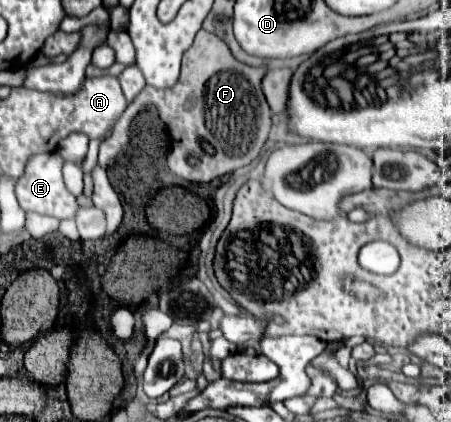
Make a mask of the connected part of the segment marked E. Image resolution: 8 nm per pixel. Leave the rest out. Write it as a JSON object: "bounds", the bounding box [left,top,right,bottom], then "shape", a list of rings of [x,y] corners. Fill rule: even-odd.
{"bounds":[17,152,77,218],"shape":[[[57,152],[51,154],[35,154],[31,162],[27,162],[23,176],[17,180],[17,200],[23,210],[35,210],[39,214],[49,214],[55,218],[73,218],[77,210],[75,196],[65,188],[61,180],[61,166],[63,158]]]}

